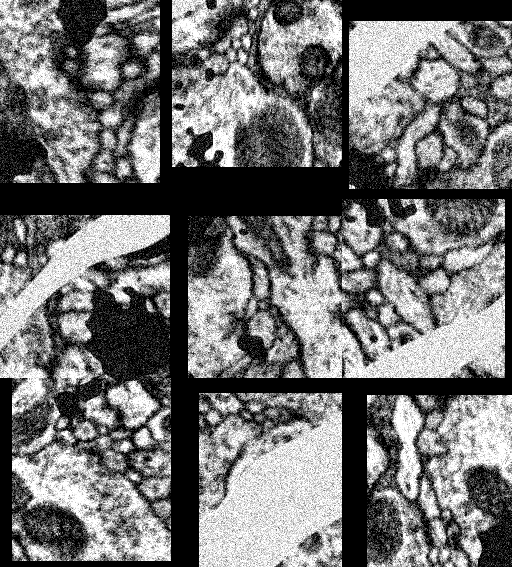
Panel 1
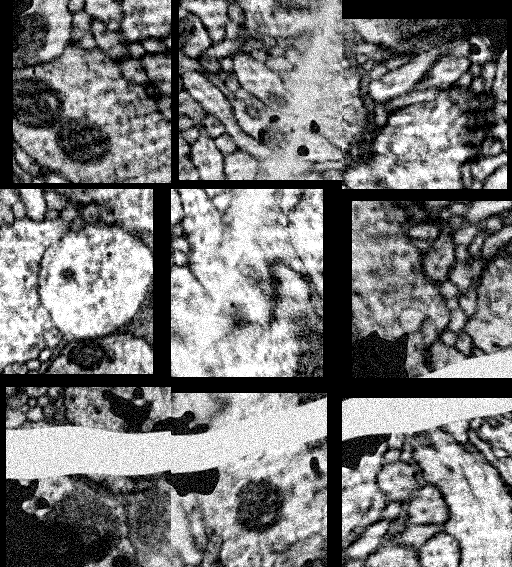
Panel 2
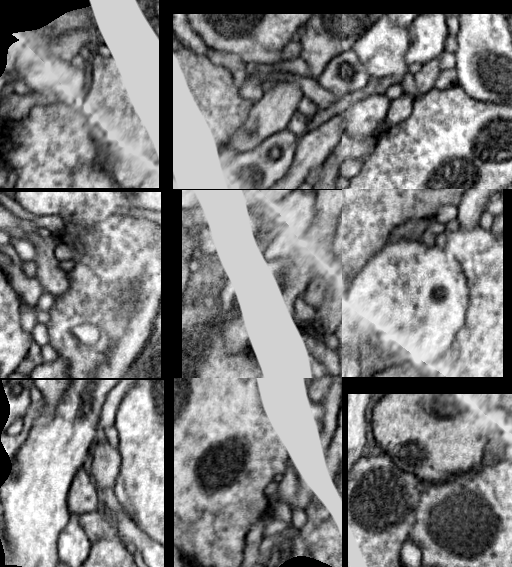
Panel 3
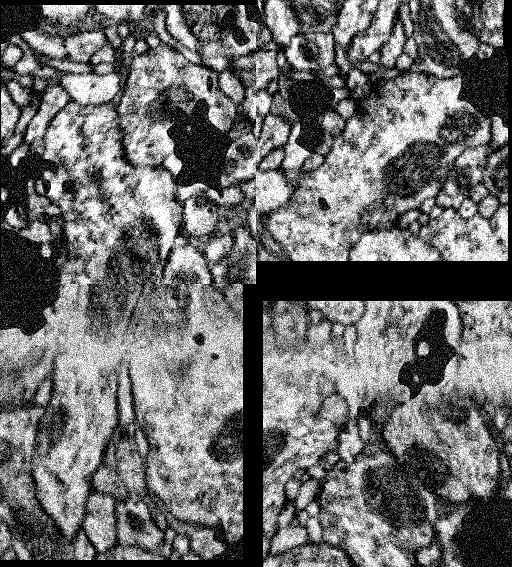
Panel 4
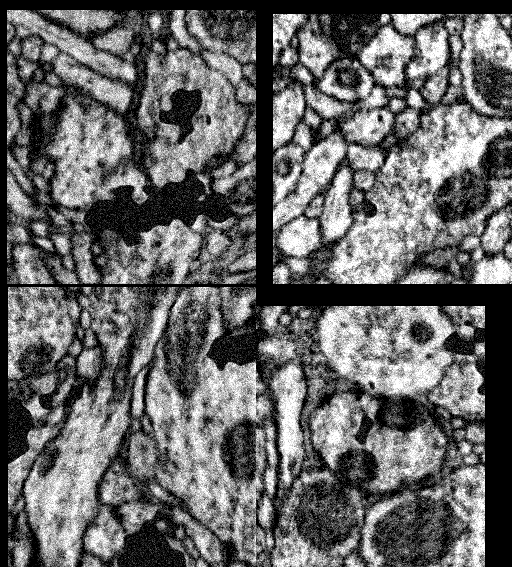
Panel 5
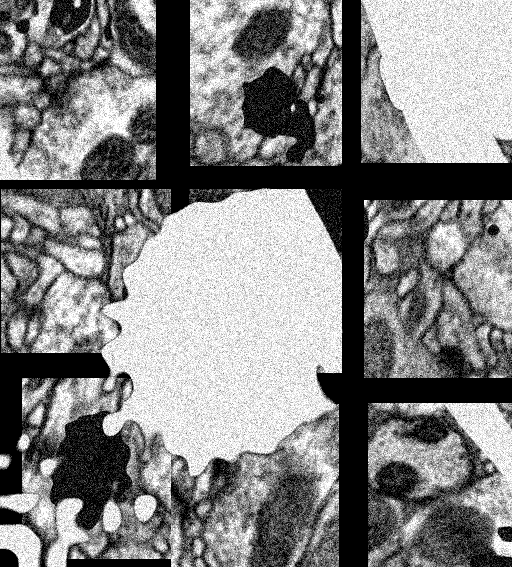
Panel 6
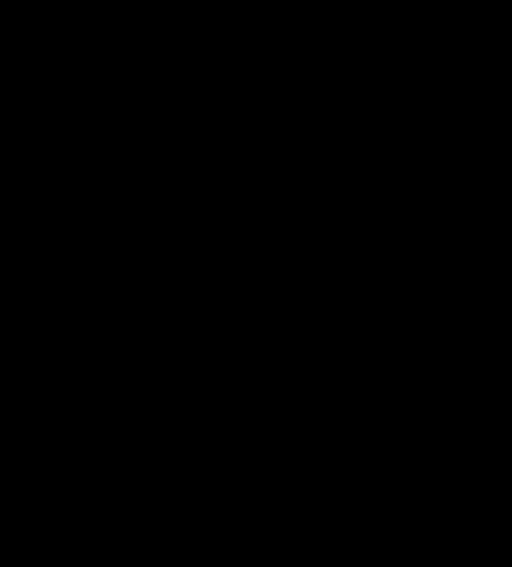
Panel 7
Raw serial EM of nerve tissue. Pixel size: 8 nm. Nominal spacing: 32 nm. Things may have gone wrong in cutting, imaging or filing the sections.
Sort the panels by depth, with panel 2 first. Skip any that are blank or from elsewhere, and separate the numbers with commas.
2, 3, 5, 1, 6, 4

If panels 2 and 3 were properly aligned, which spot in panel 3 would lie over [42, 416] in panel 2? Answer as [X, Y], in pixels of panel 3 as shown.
[505, 456]

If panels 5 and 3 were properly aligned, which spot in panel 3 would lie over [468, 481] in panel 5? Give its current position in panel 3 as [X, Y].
[508, 477]

